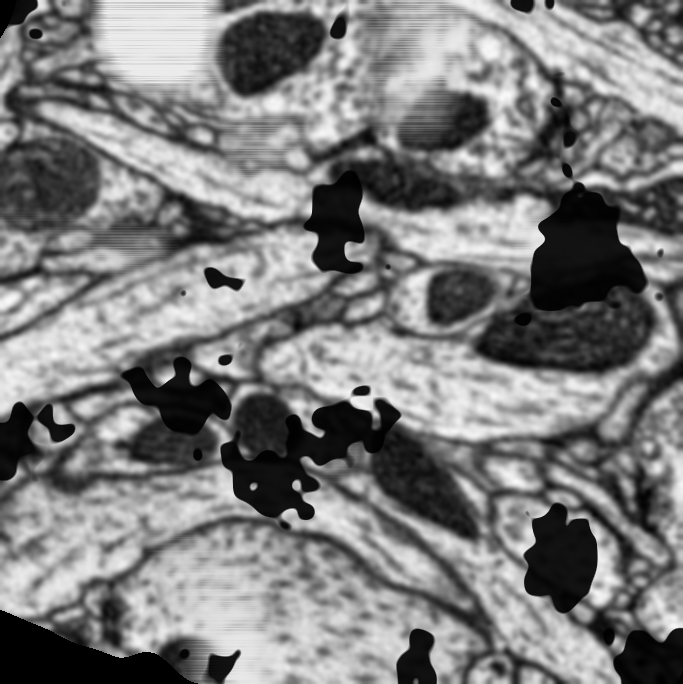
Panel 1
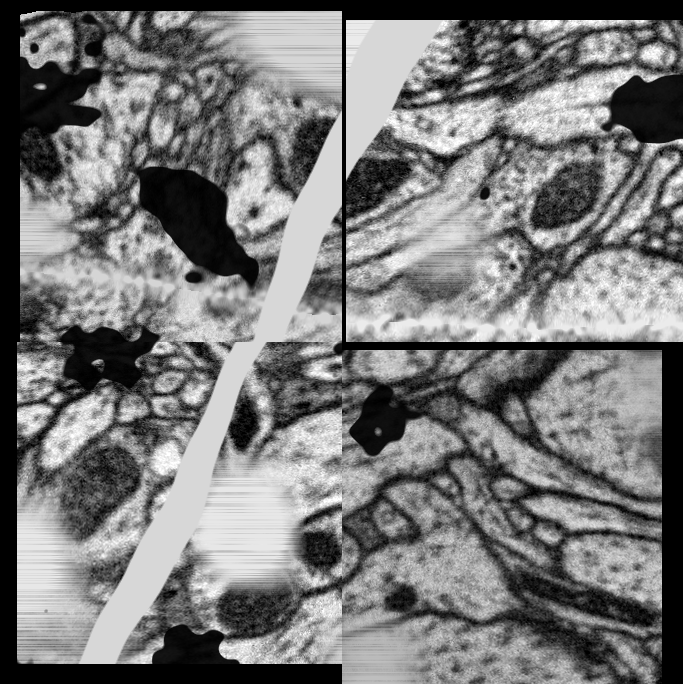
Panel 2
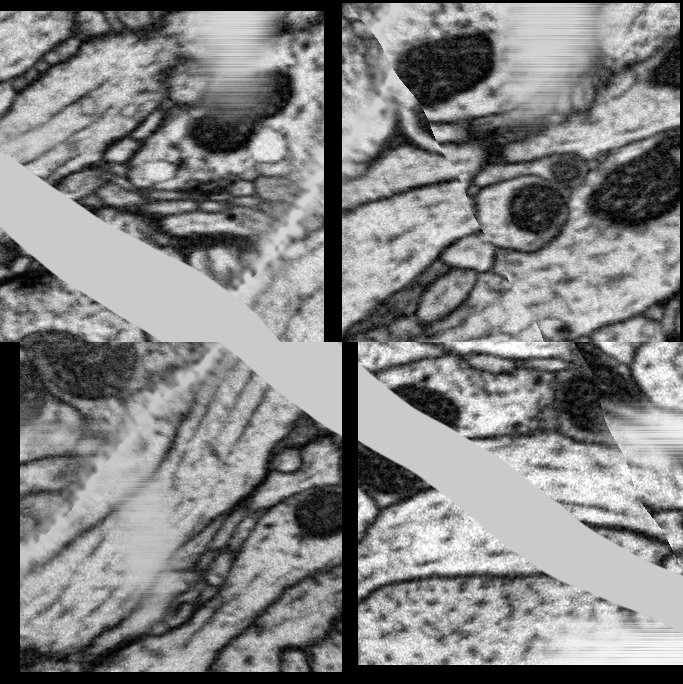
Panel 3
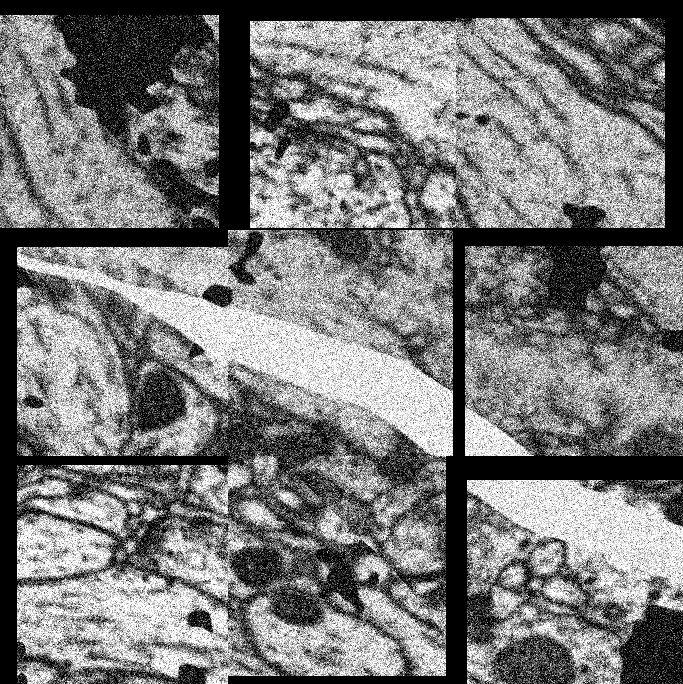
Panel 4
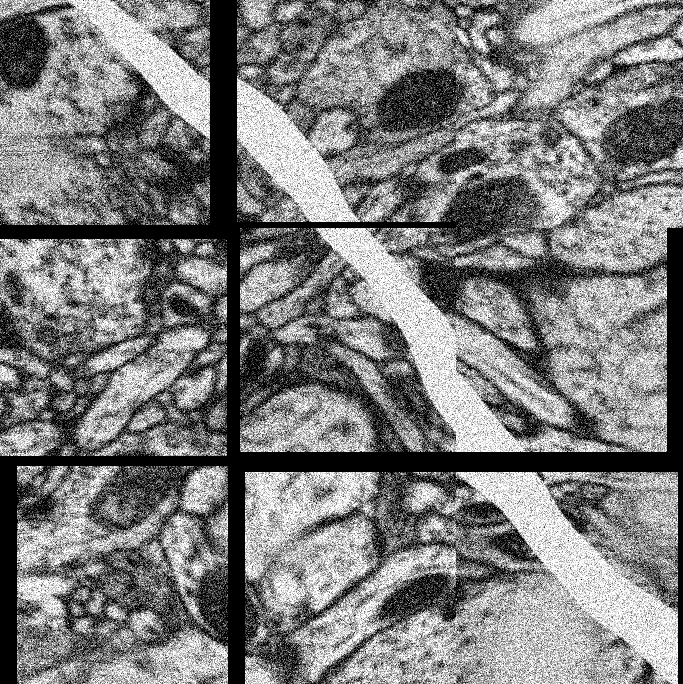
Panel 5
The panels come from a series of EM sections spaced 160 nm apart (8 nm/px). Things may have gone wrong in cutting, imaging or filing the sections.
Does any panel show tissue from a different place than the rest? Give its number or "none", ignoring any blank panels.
none

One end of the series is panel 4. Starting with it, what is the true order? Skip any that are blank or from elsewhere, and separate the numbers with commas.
4, 3, 1, 2, 5

